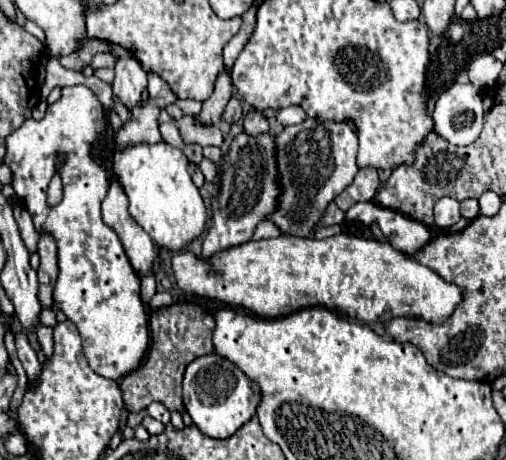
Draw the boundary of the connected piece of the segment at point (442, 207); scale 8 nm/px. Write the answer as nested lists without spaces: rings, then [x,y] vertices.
[[[443,197],[435,203],[435,223],[441,229],[449,229],[453,227],[457,221],[461,219],[459,213],[459,201],[451,199],[451,197]]]

